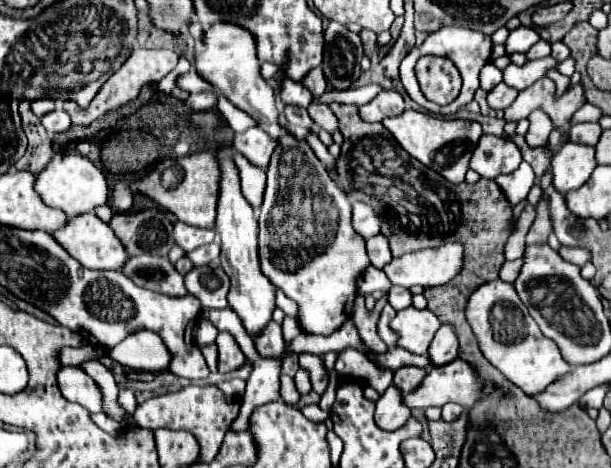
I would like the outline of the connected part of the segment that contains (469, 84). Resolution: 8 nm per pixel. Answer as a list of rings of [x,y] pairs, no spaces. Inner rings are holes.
[[[441,27],[439,31],[429,33],[427,39],[425,39],[419,47],[413,47],[413,49],[409,51],[409,55],[401,61],[401,67],[399,67],[399,71],[401,71],[401,83],[403,83],[403,87],[405,87],[405,91],[407,91],[407,95],[409,95],[415,103],[419,103],[421,107],[425,107],[427,111],[431,111],[431,113],[435,113],[435,115],[453,115],[459,107],[467,105],[467,103],[473,99],[473,93],[475,93],[475,89],[479,87],[479,71],[481,71],[481,67],[483,67],[485,63],[489,63],[489,59],[491,59],[491,37],[489,37],[489,35],[483,35],[483,33],[473,31],[473,29],[463,29],[463,27]],[[423,55],[447,57],[447,59],[451,59],[451,61],[455,63],[455,67],[461,69],[463,87],[461,87],[459,97],[457,97],[451,105],[439,107],[439,105],[427,101],[427,99],[421,95],[419,83],[417,83],[417,79],[415,79],[415,63],[417,63],[417,59],[423,57]]]

